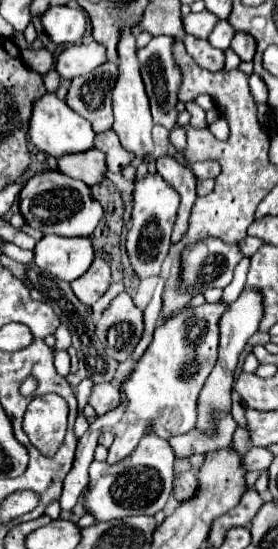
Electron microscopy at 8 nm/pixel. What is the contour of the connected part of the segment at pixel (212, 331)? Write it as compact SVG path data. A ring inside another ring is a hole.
M216 301L196 309L182 309L180 315L174 315L156 327L150 347L136 361L136 367L120 385L126 395L122 405L90 423L90 429L80 437L74 467L64 479L60 497L62 511L70 511L88 485L88 465L92 463L96 439L102 431L114 433L114 443L110 445L106 459L106 463L112 465L128 457L136 449L146 427L152 427L154 433L162 439L170 439L172 435L182 435L194 429L196 399L218 357L218 319L224 311L226 305L222 301Z

